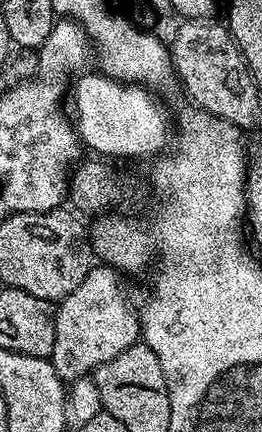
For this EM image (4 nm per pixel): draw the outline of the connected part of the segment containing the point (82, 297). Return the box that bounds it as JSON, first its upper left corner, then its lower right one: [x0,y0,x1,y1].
[50,265,140,381]

